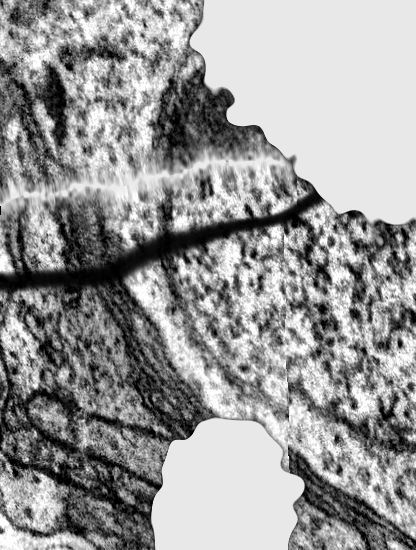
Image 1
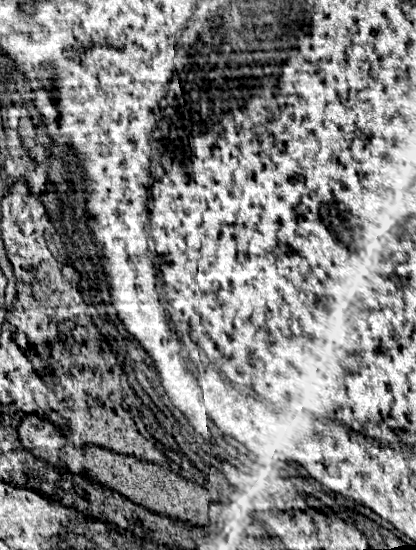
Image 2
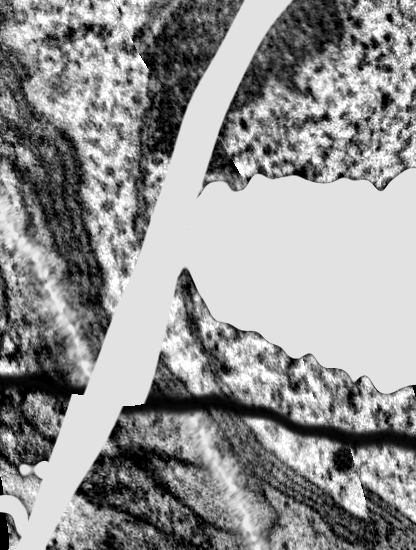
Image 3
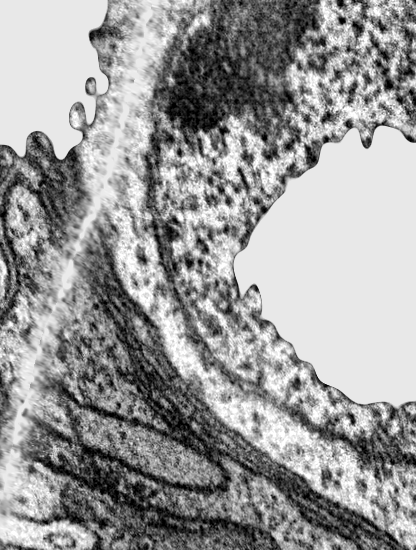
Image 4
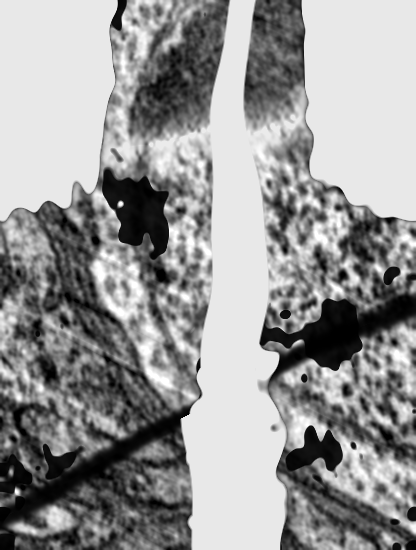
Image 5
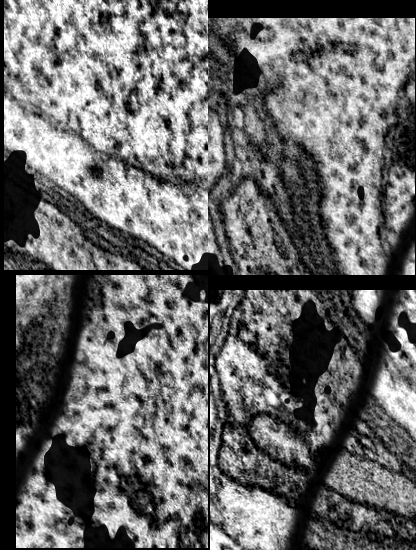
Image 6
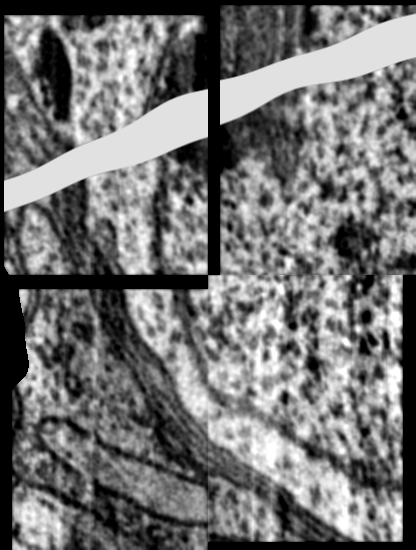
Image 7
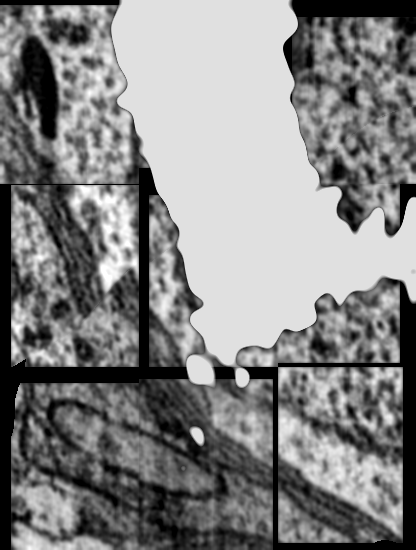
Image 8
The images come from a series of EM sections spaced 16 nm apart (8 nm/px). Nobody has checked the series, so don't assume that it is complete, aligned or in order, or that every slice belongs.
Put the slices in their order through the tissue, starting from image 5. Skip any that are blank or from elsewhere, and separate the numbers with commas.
5, 8, 7, 4, 1, 2, 6, 3

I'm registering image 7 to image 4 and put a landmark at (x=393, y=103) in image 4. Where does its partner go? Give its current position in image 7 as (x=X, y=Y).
(x=406, y=133)

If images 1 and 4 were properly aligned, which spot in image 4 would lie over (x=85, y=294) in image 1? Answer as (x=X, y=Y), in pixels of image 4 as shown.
(x=84, y=293)

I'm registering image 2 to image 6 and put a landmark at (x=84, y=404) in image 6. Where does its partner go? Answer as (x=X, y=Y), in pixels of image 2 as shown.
(x=292, y=134)

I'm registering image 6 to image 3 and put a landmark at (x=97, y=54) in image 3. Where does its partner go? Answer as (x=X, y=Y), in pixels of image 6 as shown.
(x=346, y=71)

